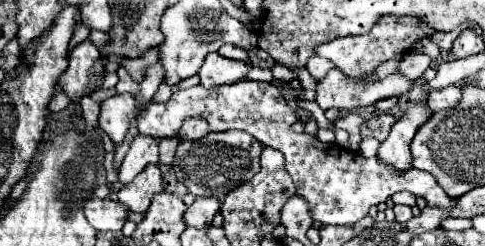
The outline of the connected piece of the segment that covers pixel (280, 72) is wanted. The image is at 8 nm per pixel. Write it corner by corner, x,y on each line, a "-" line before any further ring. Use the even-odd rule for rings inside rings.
276,63
272,68
273,80
277,83
273,83
278,85
279,82
288,84
293,79
297,79
296,74
285,67
284,65

